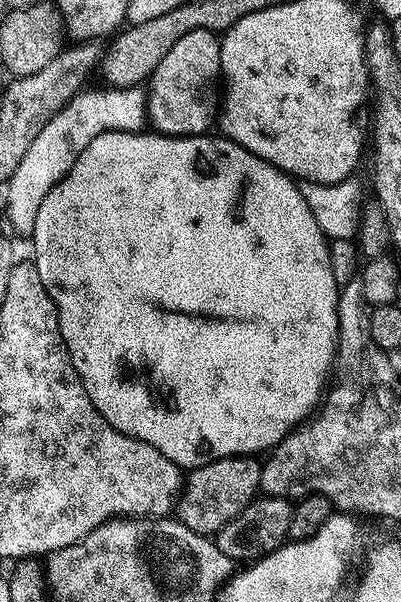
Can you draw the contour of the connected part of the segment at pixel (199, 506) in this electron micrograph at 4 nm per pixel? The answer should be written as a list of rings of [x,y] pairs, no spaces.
[[[242,455],[239,457],[224,457],[192,470],[186,478],[185,488],[177,507],[180,521],[196,533],[216,535],[220,529],[227,527],[227,523],[231,523],[231,519],[235,519],[235,515],[239,515],[239,511],[243,511],[243,507],[250,505],[253,498],[261,493],[262,466],[262,462],[256,456]]]

